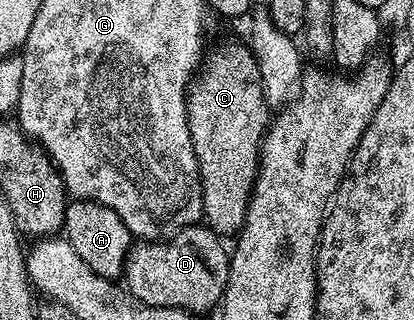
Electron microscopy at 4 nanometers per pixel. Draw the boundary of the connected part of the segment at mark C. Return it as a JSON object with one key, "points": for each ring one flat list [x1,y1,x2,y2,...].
{"points":[[223,43,206,52,197,74,187,89,187,120,189,137,193,141,193,153,199,166,201,197,203,198,203,219,220,237,238,236,247,217,247,206,251,200,251,190,259,172,259,146,269,126,269,108,265,101,261,69,253,57,250,46,243,43]]}

